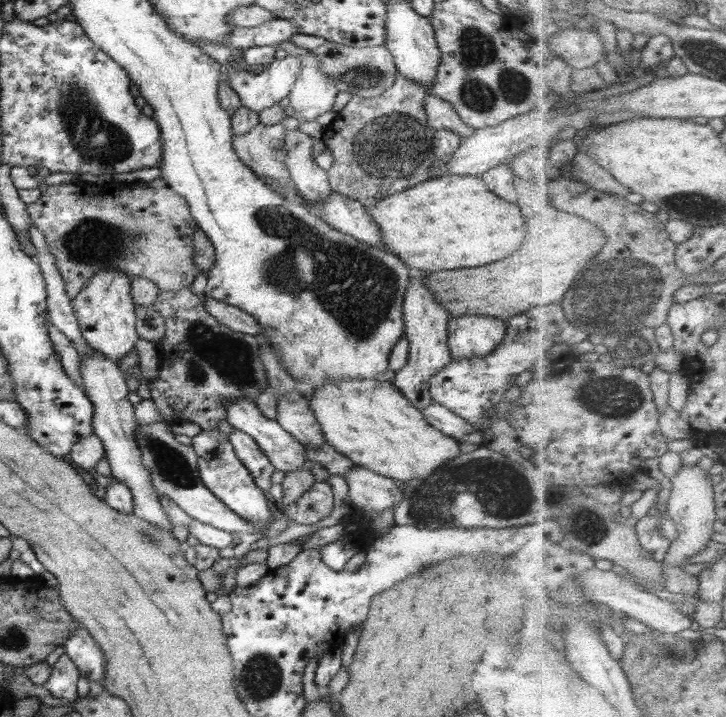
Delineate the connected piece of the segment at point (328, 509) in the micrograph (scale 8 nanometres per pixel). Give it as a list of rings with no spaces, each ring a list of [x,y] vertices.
[[[316,482],[302,494],[293,506],[290,516],[298,524],[316,524],[329,516],[334,508],[333,492],[327,482]]]

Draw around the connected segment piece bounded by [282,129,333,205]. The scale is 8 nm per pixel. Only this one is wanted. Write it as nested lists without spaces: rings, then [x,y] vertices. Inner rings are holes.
[[[286,129],[282,150],[286,152],[286,168],[290,170],[292,183],[308,205],[322,203],[332,193],[327,171],[318,167],[312,159],[314,149],[312,136],[300,129]]]

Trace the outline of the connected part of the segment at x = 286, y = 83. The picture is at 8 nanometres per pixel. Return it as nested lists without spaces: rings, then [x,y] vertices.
[[[202,41],[202,48],[204,53],[211,56],[221,66],[221,73],[225,75],[223,78],[234,92],[238,94],[241,100],[241,105],[246,108],[260,113],[268,107],[272,107],[277,104],[282,98],[286,98],[290,91],[293,89],[296,83],[298,74],[302,69],[302,57],[300,55],[287,55],[282,59],[274,59],[268,66],[261,71],[243,70],[238,65],[234,65],[230,61],[231,48],[224,44],[214,43],[212,41]]]

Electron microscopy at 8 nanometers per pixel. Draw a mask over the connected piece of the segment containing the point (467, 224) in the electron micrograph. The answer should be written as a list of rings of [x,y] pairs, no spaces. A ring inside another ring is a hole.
[[[432,176],[427,181],[418,183],[418,186],[378,200],[366,207],[366,213],[370,213],[370,218],[378,224],[388,252],[395,254],[402,262],[410,262],[410,268],[430,272],[474,268],[498,262],[510,256],[526,238],[526,216],[522,216],[516,203],[508,204],[492,194],[481,177],[476,176]]]

